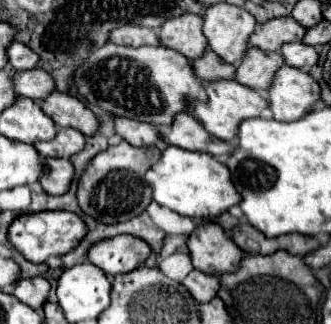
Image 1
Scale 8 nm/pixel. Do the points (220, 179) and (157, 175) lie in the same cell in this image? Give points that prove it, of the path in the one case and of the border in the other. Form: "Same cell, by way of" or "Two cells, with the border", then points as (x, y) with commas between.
Same cell, by way of (188, 178)

